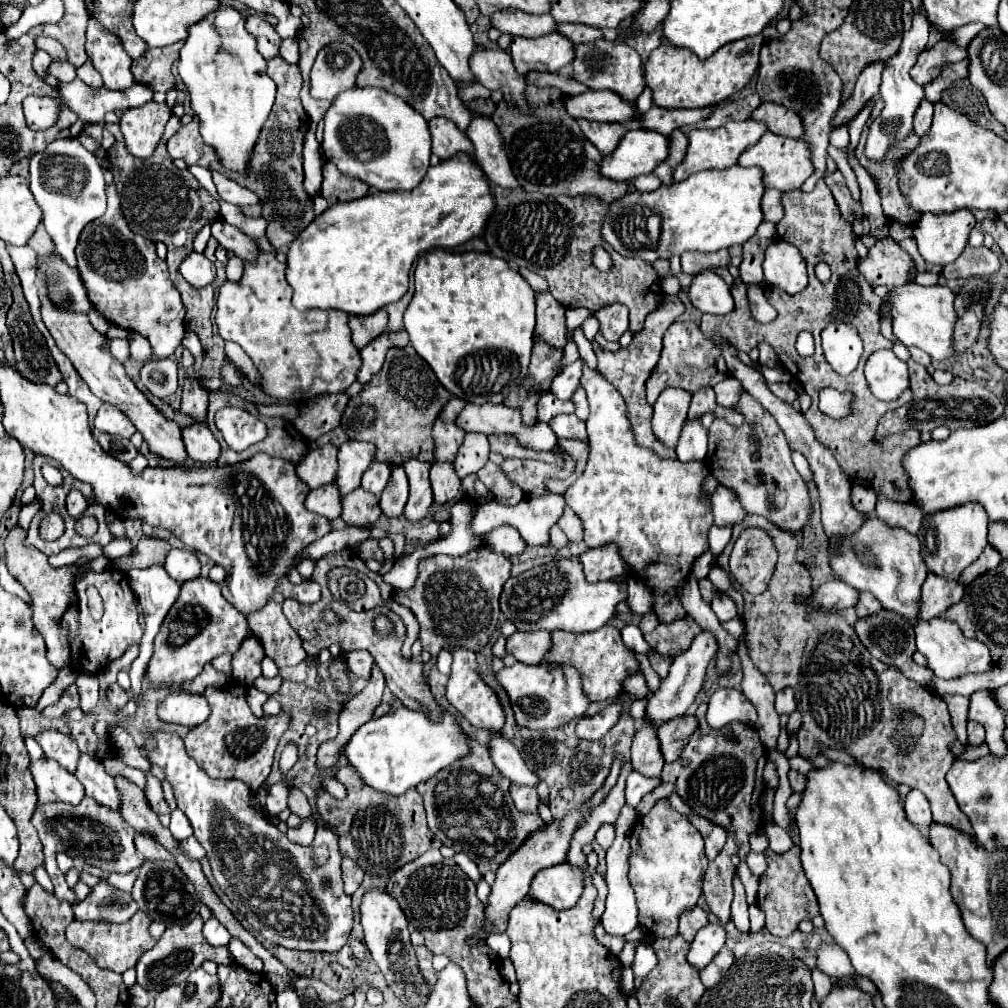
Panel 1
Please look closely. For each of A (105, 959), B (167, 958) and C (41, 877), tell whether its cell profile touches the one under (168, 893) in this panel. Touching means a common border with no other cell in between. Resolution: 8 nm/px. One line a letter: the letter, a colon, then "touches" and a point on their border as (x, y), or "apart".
A: touches (146, 913)
B: touches (183, 923)
C: apart

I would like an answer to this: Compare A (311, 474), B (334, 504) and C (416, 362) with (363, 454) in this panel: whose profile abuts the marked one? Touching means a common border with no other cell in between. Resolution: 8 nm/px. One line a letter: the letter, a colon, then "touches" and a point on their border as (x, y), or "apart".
A: touches (337, 464)
B: touches (339, 488)
C: touches (369, 442)

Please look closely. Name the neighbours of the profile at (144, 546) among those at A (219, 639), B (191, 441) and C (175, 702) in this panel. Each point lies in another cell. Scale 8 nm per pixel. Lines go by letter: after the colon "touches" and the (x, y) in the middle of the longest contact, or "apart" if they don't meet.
A: apart
B: apart
C: apart

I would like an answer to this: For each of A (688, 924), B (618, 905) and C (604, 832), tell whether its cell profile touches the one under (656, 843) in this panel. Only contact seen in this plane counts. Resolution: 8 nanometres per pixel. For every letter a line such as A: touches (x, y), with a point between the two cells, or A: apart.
A: touches (681, 915)
B: touches (629, 869)
C: apart

